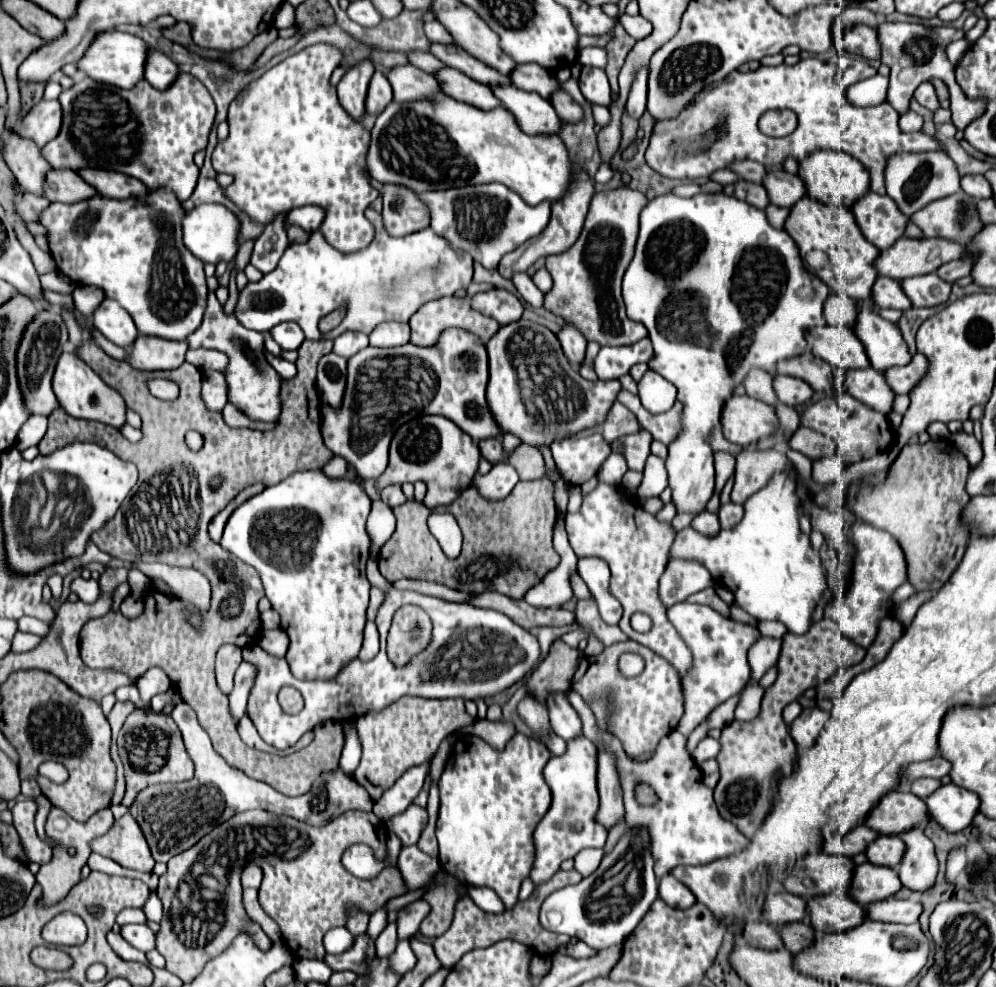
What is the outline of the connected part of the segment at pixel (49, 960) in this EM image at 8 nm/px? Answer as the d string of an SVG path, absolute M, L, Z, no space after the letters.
M48 946L34 948L30 958L42 970L66 970L73 964L71 957L66 952L58 948L48 948Z

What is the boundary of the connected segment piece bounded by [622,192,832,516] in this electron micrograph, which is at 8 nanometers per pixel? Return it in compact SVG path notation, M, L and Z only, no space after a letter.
M664 194L658 196L654 200L650 200L646 204L646 208L640 214L640 236L636 242L636 254L624 274L624 282L622 282L622 298L626 304L626 312L628 318L642 322L648 330L648 336L654 344L654 360L648 364L652 370L656 370L658 374L662 374L666 380L670 380L676 388L678 388L678 400L684 404L684 412L682 412L682 434L670 444L670 452L666 458L666 470L668 470L668 486L672 490L672 504L676 506L676 512L686 512L686 514L700 514L706 510L706 502L710 500L710 496L714 494L714 452L710 450L706 436L710 434L710 430L718 424L720 418L720 408L724 406L724 400L728 396L732 396L734 388L738 384L744 382L746 374L752 368L764 368L766 372L770 372L772 376L776 374L774 366L778 362L778 358L792 358L796 354L802 354L808 350L806 338L804 338L804 330L812 328L812 326L824 326L824 316L822 316L822 308L826 298L832 294L832 290L812 272L808 272L804 268L804 262L800 258L798 246L796 242L784 232L784 230L776 230L768 224L764 210L752 208L752 204L744 204L742 200L736 200L734 196L724 196L720 194L696 194L692 198L680 198L674 194Z

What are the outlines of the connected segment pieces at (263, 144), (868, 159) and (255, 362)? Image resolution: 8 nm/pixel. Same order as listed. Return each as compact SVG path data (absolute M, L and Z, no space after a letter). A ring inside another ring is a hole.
M308 46L300 54L286 58L278 66L270 68L262 78L248 84L248 88L244 88L230 104L230 134L224 142L218 142L212 154L212 164L216 172L234 176L234 184L228 186L226 192L230 200L256 222L268 224L278 212L290 212L298 206L316 204L326 210L326 220L320 226L326 240L340 252L356 252L372 242L374 228L366 220L364 210L378 198L380 192L364 174L364 152L368 152L370 132L340 106L336 88L330 86L330 74L340 66L340 60L342 54L334 46Z
M806 58L800 60L794 66L774 66L766 68L760 66L756 72L730 72L724 80L710 84L708 88L702 88L696 98L680 110L680 114L672 120L656 120L652 136L650 136L650 146L646 150L646 162L652 170L666 178L674 180L694 180L694 178L708 178L714 170L728 168L730 162L748 158L764 164L766 168L780 168L782 160L786 156L794 156L798 162L804 160L808 154L826 148L826 150L842 150L846 154L852 154L856 160L864 164L864 168L870 172L870 190L876 194L886 194L884 188L884 160L892 152L922 152L922 150L942 150L942 144L934 138L924 134L924 130L918 132L902 132L898 128L898 112L890 104L882 106L852 106L846 98L846 88L838 80L838 70L836 64L818 60L818 58ZM774 108L788 108L796 112L798 116L798 128L790 136L782 138L772 138L766 136L758 130L758 118L766 110Z
M208 292L208 304L202 318L202 324L196 332L192 332L188 338L188 348L214 348L224 350L228 354L228 398L232 404L236 404L244 414L248 414L254 420L266 420L274 422L280 414L280 376L278 372L266 362L264 358L264 338L260 332L246 330L244 326L236 324L234 316L226 316L222 312L222 304L218 302L214 292Z

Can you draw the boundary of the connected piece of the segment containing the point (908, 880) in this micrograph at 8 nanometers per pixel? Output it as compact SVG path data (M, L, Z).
M914 826L898 836L906 844L902 862L898 866L902 884L914 892L932 888L938 872L938 860L932 842L924 836L924 826Z

